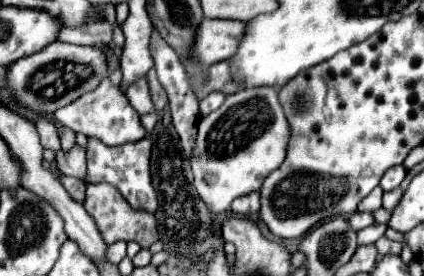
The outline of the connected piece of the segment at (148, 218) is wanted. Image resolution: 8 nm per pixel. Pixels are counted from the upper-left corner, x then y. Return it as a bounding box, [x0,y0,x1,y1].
[83,183,157,249]

